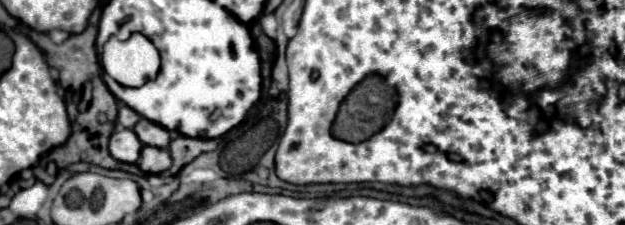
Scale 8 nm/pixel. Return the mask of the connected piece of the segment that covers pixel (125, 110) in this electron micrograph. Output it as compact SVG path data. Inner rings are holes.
M119 106L117 122L119 122L119 126L123 126L123 128L133 128L135 126L135 122L139 122L139 114L135 114L135 110L131 110L129 106Z

